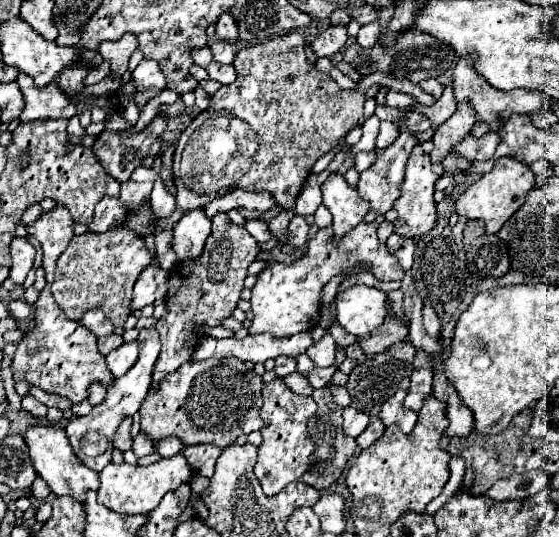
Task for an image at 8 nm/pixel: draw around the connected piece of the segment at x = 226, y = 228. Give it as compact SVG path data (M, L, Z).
M217 213L213 217L213 231L205 241L203 253L195 261L177 263L171 269L167 291L167 315L161 317L155 327L161 335L163 347L153 367L151 387L157 387L157 383L167 373L175 371L185 361L189 361L189 347L193 345L193 339L203 335L193 329L195 323L217 327L225 317L231 315L231 311L237 307L243 289L243 279L247 277L247 267L251 261L255 261L257 253L257 241L247 233L247 229L237 227L227 217L227 213Z

